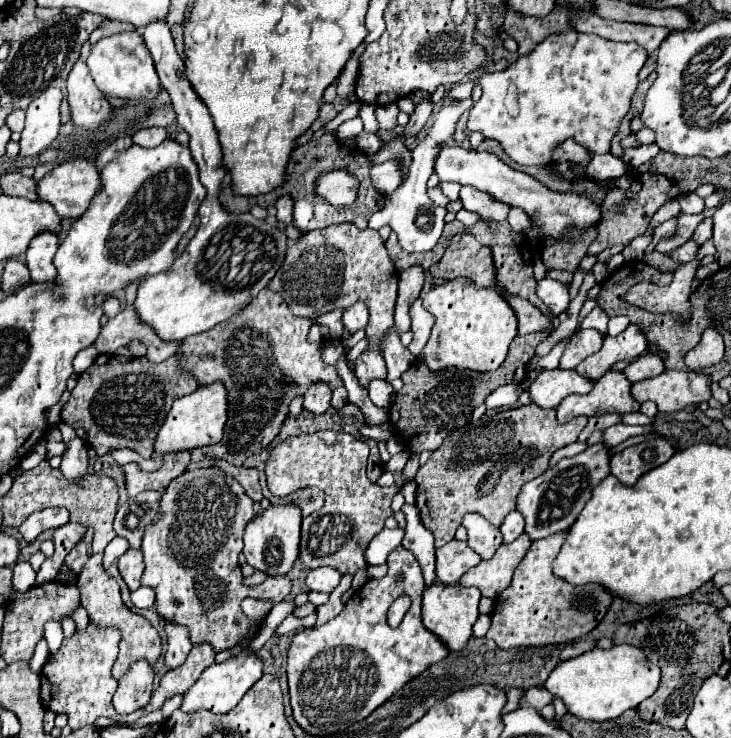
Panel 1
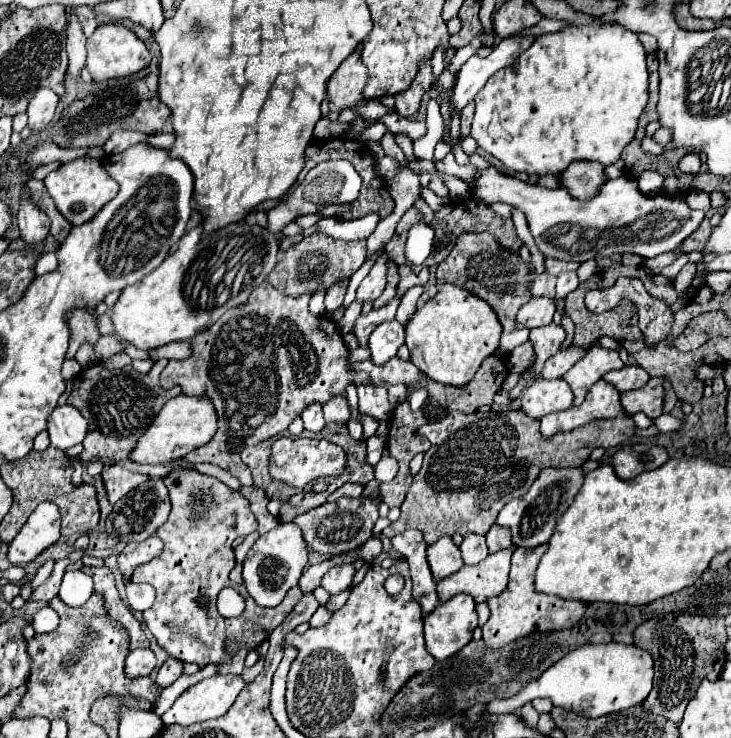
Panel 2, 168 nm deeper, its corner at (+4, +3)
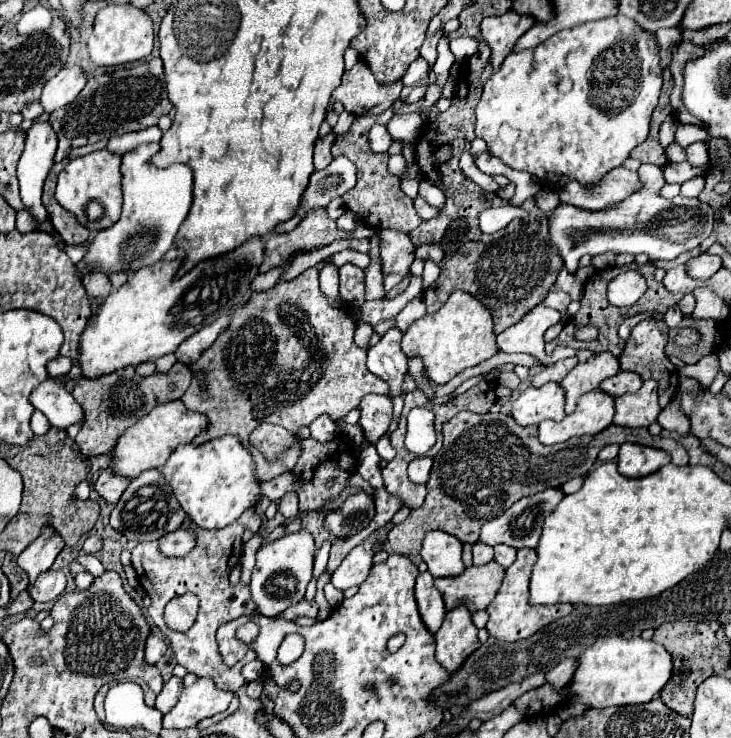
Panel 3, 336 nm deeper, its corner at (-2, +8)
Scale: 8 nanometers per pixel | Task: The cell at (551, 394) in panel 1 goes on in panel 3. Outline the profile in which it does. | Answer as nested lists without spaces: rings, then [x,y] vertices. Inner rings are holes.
[[[560,383],[528,387],[512,403],[512,417],[520,425],[538,425],[544,419],[564,419],[564,389]]]

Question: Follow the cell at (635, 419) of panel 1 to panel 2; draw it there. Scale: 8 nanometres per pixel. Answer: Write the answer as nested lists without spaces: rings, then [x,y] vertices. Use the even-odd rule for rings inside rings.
[[[662,414],[660,418],[654,420],[654,426],[656,426],[660,432],[674,432],[674,430],[680,430],[680,428],[684,426],[684,422],[674,420],[674,416],[666,416],[666,414]]]

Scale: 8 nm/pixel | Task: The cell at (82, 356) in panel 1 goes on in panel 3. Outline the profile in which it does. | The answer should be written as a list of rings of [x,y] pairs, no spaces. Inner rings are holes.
[[[58,357],[48,363],[50,375],[66,375],[70,373],[70,369],[72,369],[72,359],[66,359],[66,357]]]

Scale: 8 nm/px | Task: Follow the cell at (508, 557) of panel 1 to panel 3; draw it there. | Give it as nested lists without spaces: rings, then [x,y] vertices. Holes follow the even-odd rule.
[[[496,561],[486,565],[472,565],[464,573],[456,577],[436,579],[436,589],[442,593],[446,609],[454,609],[458,605],[466,605],[472,613],[486,609],[490,601],[496,597],[498,587],[504,581],[506,569]]]

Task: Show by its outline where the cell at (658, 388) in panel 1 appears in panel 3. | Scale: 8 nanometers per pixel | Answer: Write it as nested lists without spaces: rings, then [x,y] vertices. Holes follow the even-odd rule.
[[[644,381],[638,393],[626,393],[616,397],[614,425],[622,427],[648,427],[660,415],[658,405],[658,381]]]

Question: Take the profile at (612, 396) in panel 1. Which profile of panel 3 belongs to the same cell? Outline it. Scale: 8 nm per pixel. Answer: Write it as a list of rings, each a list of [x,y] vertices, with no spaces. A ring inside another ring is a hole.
[[[596,389],[578,399],[576,411],[566,415],[562,421],[546,419],[538,425],[540,443],[554,445],[578,435],[596,435],[598,431],[612,425],[614,419],[614,397]]]

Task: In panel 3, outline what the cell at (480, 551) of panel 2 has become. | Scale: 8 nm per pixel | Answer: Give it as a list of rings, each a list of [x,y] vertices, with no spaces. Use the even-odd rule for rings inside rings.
[[[476,541],[472,545],[472,553],[474,553],[474,565],[484,565],[488,561],[492,561],[494,553],[492,553],[492,547],[482,543],[482,541]]]

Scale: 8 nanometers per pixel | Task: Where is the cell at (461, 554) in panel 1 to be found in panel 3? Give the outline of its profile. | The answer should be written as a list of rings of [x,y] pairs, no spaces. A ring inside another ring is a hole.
[[[430,531],[422,543],[420,555],[434,577],[450,577],[464,571],[462,543],[444,531]]]

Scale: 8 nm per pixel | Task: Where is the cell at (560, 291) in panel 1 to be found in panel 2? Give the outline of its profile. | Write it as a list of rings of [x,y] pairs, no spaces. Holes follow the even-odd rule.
[[[532,298],[528,304],[524,304],[516,314],[516,328],[540,328],[552,322],[552,316],[556,312],[556,304],[550,298]]]

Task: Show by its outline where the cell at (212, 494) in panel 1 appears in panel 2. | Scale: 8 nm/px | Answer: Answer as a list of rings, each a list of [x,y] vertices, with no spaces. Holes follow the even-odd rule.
[[[172,470],[164,478],[164,484],[168,486],[172,500],[170,518],[158,530],[158,536],[164,542],[164,550],[154,560],[140,564],[132,574],[132,582],[150,584],[156,590],[156,600],[152,608],[144,610],[144,620],[158,640],[158,646],[172,658],[198,664],[200,668],[216,664],[218,674],[236,676],[244,668],[246,654],[268,640],[272,630],[280,626],[284,618],[294,610],[294,606],[302,598],[302,590],[300,586],[294,586],[286,594],[284,604],[276,608],[262,608],[252,600],[244,586],[236,586],[228,578],[230,570],[234,568],[232,542],[238,536],[248,536],[258,528],[256,516],[252,514],[248,500],[240,492],[232,492],[220,480],[202,476],[196,470]],[[200,478],[204,478],[204,490]],[[194,492],[204,492],[204,504],[194,502]],[[192,510],[200,510],[200,518],[196,522],[192,522]],[[226,586],[236,588],[246,600],[246,608],[238,618],[222,618],[216,610],[216,596]],[[226,640],[240,642],[240,650],[236,656],[226,654]]]

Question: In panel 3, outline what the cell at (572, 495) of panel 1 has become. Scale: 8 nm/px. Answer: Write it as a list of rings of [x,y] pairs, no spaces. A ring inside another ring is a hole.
[[[554,487],[544,489],[542,493],[536,493],[536,495],[530,495],[530,497],[522,497],[510,509],[506,509],[500,517],[492,519],[490,523],[486,523],[482,527],[480,541],[488,543],[488,545],[504,543],[504,545],[512,545],[516,549],[522,549],[522,547],[536,549],[538,543],[540,543],[540,537],[542,537],[544,519],[550,515],[550,511],[556,509],[556,505],[562,501],[562,497],[564,497],[564,491],[562,489],[554,489]]]

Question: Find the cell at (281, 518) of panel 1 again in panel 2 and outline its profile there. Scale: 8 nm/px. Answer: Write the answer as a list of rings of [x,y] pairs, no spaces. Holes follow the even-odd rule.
[[[292,522],[278,524],[274,530],[260,536],[256,544],[250,548],[250,552],[246,554],[244,570],[242,570],[244,586],[258,606],[274,608],[284,600],[286,592],[298,584],[306,564],[308,564],[308,546],[302,538],[300,528]]]

